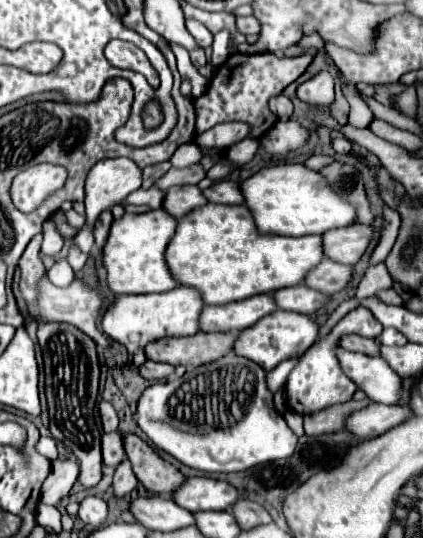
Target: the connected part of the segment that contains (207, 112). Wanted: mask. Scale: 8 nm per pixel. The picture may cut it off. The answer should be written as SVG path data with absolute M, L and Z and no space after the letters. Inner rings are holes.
M304 52L294 58L278 58L276 54L230 54L228 60L218 66L214 78L210 80L208 90L194 100L196 108L196 132L204 132L218 122L230 122L240 120L248 122L252 126L252 138L260 138L266 134L266 130L272 128L272 124L278 120L268 110L268 100L276 94L280 94L290 82L294 82L314 60L314 52Z

